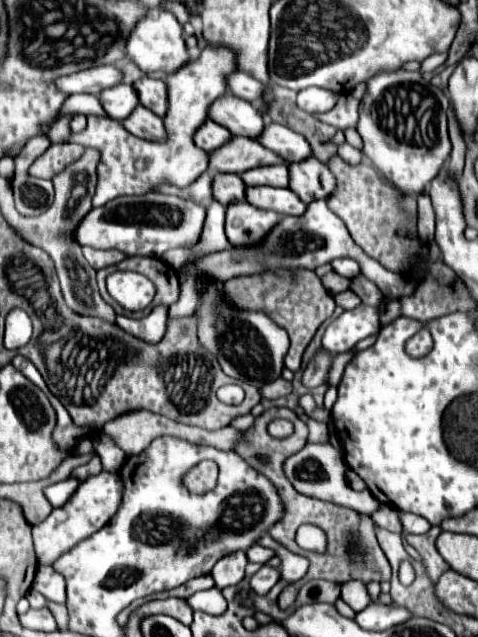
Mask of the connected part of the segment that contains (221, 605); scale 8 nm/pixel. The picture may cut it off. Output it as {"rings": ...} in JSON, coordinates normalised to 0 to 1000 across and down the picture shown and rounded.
{"rings":[[[456,923],[410,929],[393,939],[393,945],[406,959],[427,959],[448,967],[473,961],[473,942]]]}

